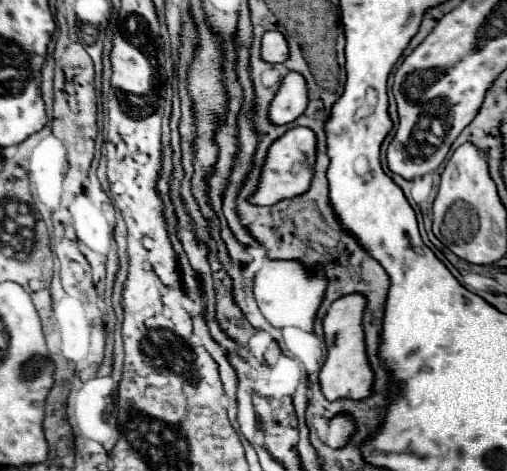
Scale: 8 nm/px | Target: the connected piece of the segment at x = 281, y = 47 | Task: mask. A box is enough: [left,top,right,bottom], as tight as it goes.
[260,31,288,63]

